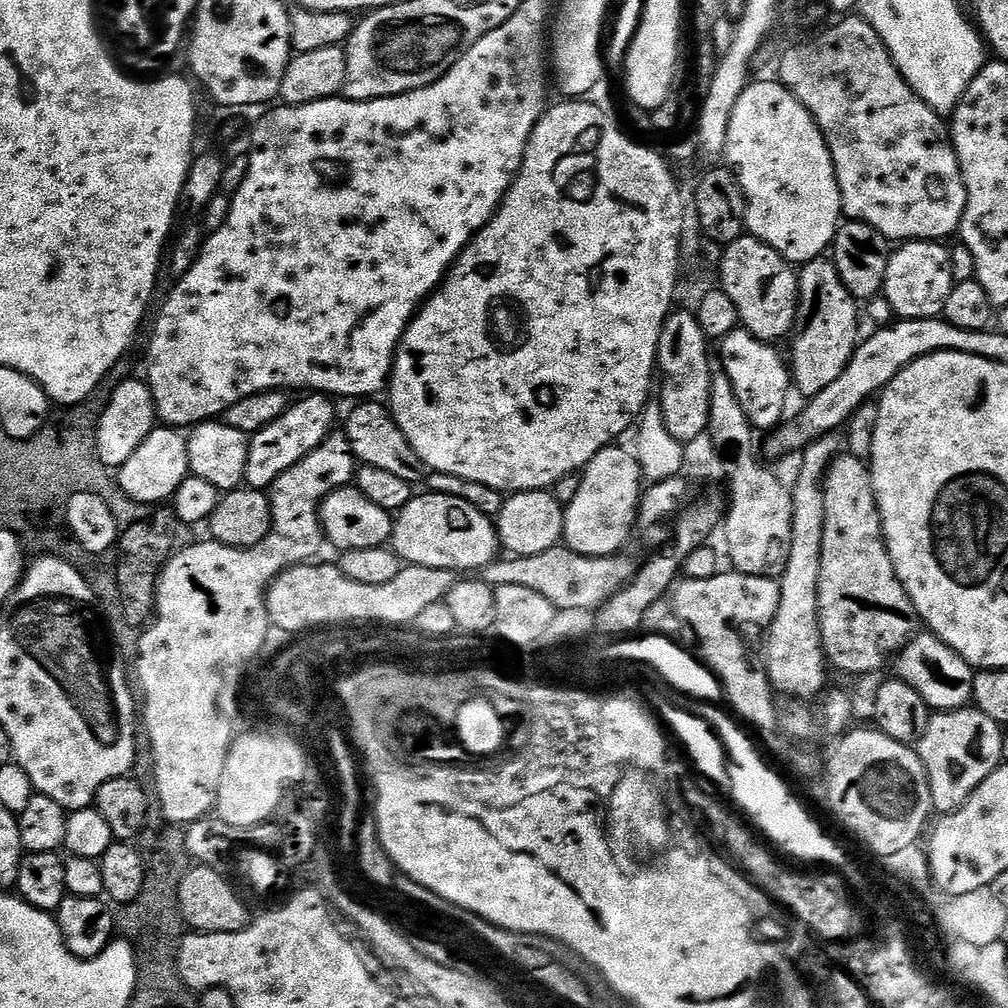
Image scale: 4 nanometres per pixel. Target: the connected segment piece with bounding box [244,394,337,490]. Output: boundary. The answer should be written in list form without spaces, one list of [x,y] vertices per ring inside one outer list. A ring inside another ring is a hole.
[[[304,394],[300,401],[289,403],[286,414],[270,422],[262,430],[251,433],[244,484],[250,488],[268,490],[281,478],[287,477],[290,466],[298,466],[306,454],[318,450],[333,435],[337,401],[327,394]]]

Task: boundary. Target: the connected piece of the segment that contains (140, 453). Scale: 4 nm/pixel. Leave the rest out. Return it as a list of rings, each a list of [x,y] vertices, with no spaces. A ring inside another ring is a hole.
[[[157,426],[150,435],[130,454],[130,458],[118,469],[120,488],[132,500],[140,504],[156,506],[171,501],[178,486],[190,475],[188,467],[188,442],[183,431],[167,426]]]

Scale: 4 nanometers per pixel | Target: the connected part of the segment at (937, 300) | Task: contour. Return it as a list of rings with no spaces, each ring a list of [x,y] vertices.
[[[909,240],[893,251],[882,295],[894,306],[897,317],[905,320],[936,318],[943,313],[946,298],[953,286],[949,249],[931,240]]]

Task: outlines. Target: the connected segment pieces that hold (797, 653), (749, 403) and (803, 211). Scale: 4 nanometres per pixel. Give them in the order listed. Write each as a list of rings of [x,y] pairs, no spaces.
[[[833,434],[809,444],[799,457],[801,460],[800,469],[796,472],[796,485],[793,483],[790,488],[794,506],[790,562],[786,562],[786,570],[783,576],[779,577],[778,614],[774,614],[774,622],[766,633],[766,643],[762,648],[764,668],[768,672],[773,689],[781,697],[797,696],[800,702],[808,702],[811,696],[819,697],[825,691],[824,679],[827,678],[828,672],[830,673],[820,633],[818,574],[822,566],[822,530],[826,526],[824,475],[841,452],[841,437]]]
[[[743,330],[731,332],[730,335],[724,337],[719,348],[720,356],[724,359],[722,370],[730,378],[730,382],[732,383],[732,394],[735,403],[740,406],[741,413],[747,416],[749,422],[752,423],[753,429],[775,429],[777,425],[785,419],[786,413],[784,413],[784,407],[788,404],[788,390],[790,392],[790,389],[793,387],[790,368],[786,363],[785,357],[783,360],[783,358],[775,352],[777,349],[773,347],[773,345],[766,343],[765,340],[754,338],[750,333]]]
[[[772,80],[749,83],[738,98],[734,114],[730,114],[723,159],[748,199],[747,231],[766,246],[778,250],[789,264],[803,266],[823,257],[831,249],[836,231],[840,229],[842,209],[838,178],[816,119],[808,113],[806,106],[802,106],[802,102],[798,102],[795,94]]]

